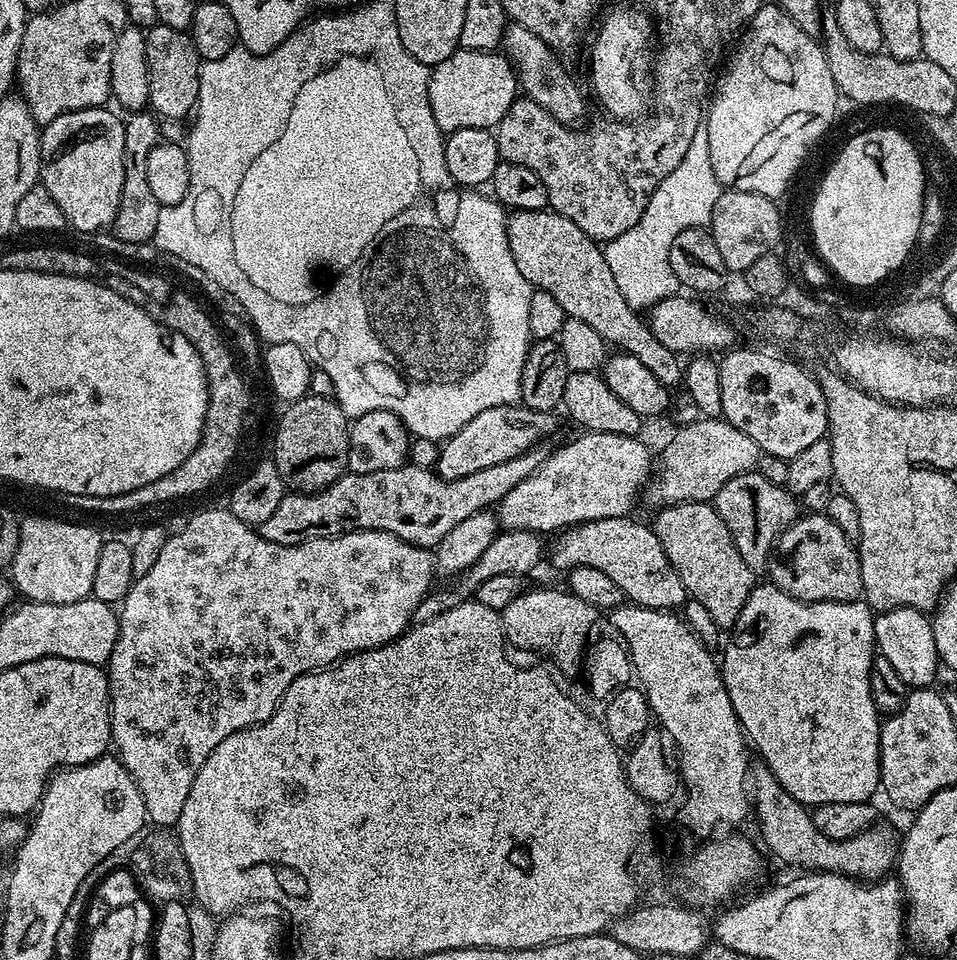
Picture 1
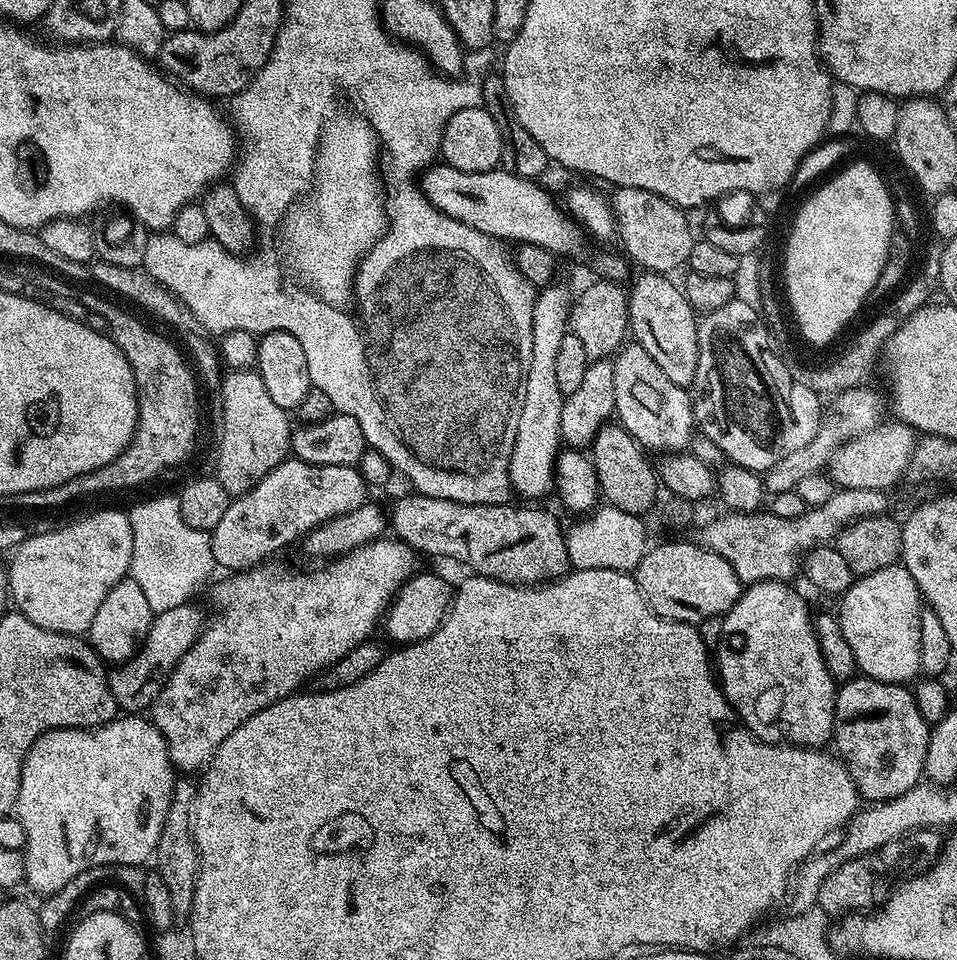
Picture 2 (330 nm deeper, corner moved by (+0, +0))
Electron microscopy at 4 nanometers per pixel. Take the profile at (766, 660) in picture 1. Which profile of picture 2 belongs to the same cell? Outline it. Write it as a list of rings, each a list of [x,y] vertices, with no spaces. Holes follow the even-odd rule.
[[[767,580],[757,584],[749,584],[741,591],[738,602],[734,602],[731,610],[724,613],[722,619],[722,638],[716,643],[714,649],[714,668],[718,673],[718,683],[724,690],[724,697],[740,717],[741,724],[765,744],[795,744],[798,748],[823,749],[824,743],[832,740],[834,730],[834,718],[836,717],[836,690],[837,681],[830,678],[830,670],[826,670],[826,662],[822,662],[822,650],[818,650],[818,638],[816,637],[816,625],[814,623],[814,612],[808,609],[808,604],[792,589],[791,583],[783,580]]]

